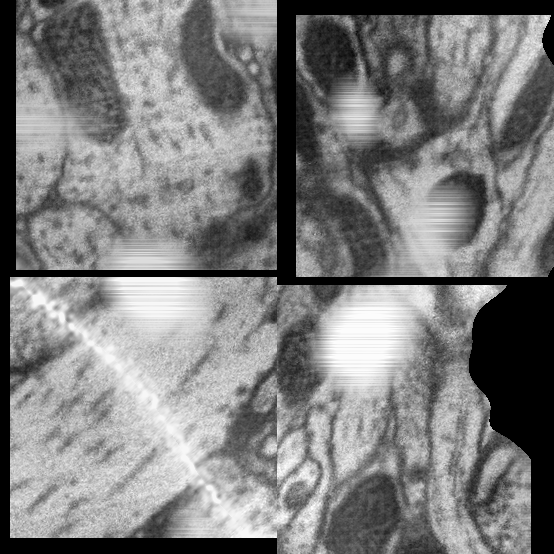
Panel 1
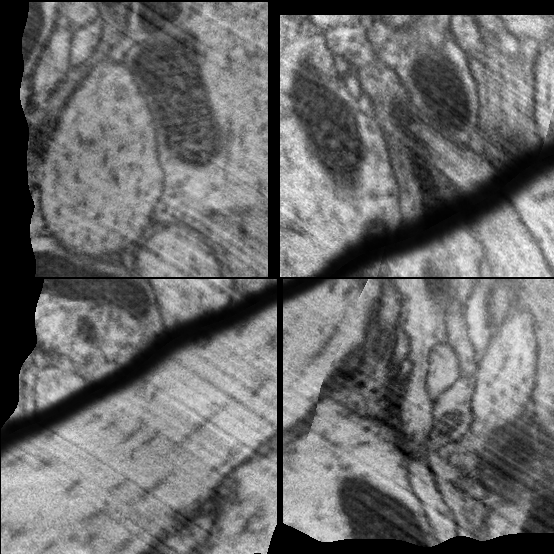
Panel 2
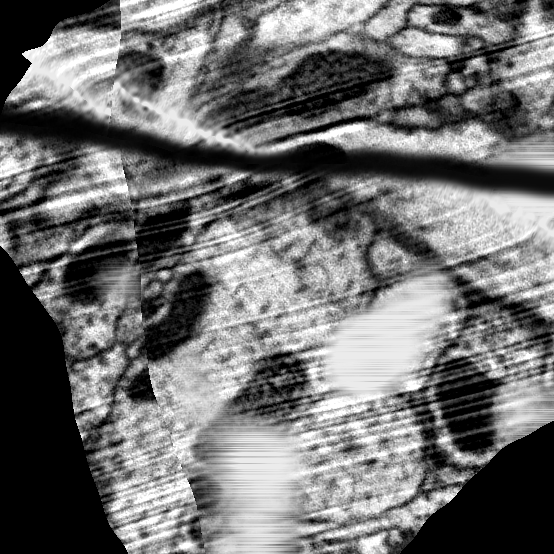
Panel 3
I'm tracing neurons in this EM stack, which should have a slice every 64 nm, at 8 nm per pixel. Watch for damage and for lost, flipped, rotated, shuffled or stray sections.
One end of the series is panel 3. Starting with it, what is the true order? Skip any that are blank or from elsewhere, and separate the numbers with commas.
3, 1, 2

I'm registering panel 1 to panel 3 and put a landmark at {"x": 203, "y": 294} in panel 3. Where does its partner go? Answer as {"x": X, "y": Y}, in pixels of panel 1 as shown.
{"x": 213, "y": 90}

